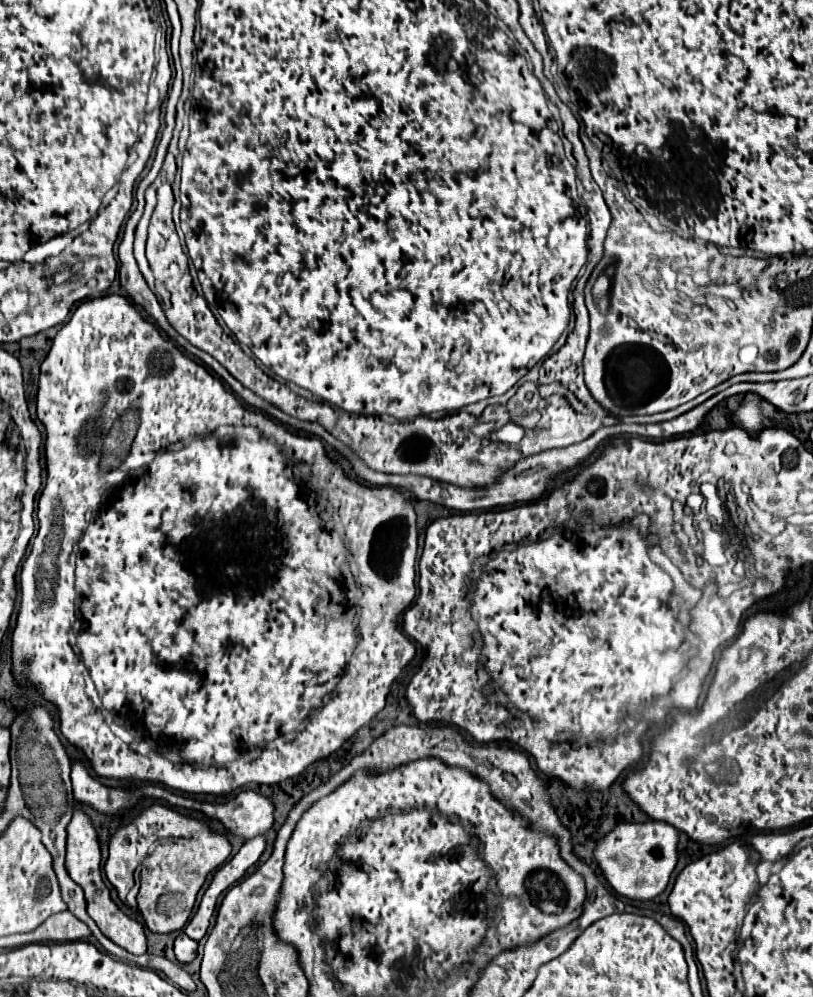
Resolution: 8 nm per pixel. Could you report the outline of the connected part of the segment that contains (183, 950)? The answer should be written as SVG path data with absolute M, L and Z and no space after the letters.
M185 932L175 938L175 956L181 964L189 964L197 958L197 942L191 940Z

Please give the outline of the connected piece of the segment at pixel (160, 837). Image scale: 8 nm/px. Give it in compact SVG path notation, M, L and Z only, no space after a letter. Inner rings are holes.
M155 802L153 806L145 808L131 824L127 824L115 832L115 836L109 842L109 858L105 862L105 874L107 874L109 882L117 888L119 898L125 902L125 896L129 894L129 890L133 888L133 882L135 882L135 870L141 864L141 888L137 894L137 908L143 916L145 926L151 932L167 934L167 932L181 930L187 924L189 914L195 906L195 896L201 890L207 874L213 872L215 868L219 868L229 854L231 854L231 844L225 834L211 832L205 822L201 822L193 816L183 816L183 814L175 812L175 809Z

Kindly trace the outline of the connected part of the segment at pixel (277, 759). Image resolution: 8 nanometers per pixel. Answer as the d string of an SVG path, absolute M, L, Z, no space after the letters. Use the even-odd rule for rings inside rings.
M111 294L111 296L103 296L103 298L91 298L91 300L85 300L85 302L81 302L79 304L79 308L73 312L73 316L71 316L71 320L57 332L57 336L55 336L55 340L53 340L53 346L51 346L51 350L49 350L49 354L47 354L47 358L41 362L41 376L39 376L39 392L37 392L37 416L39 416L39 420L43 422L43 426L45 426L45 430L47 430L47 440L45 440L45 452L47 452L47 486L45 486L45 490L43 490L43 494L41 494L41 500L39 500L39 512L37 512L37 516L39 516L39 532L37 532L37 536L35 536L35 542L33 542L33 550L31 550L31 556L27 556L27 560L23 562L23 570L21 570L21 580L19 580L19 592L21 592L21 606L19 606L19 616L17 616L17 626L15 626L15 630L13 630L13 640L11 640L11 672L13 672L13 678L21 684L21 682L29 682L47 702L51 702L51 704L55 704L57 706L57 712L59 712L59 730L61 730L61 734L89 760L89 764L91 764L91 768L95 770L95 774L97 776L101 776L101 778L113 778L113 780L127 780L127 782L153 782L153 784L163 784L163 786L167 786L167 788L171 788L171 790L179 790L179 792L187 792L187 794L213 794L213 796L227 796L227 794L231 794L233 790L237 790L237 788L241 788L241 786L245 786L245 784L249 784L249 782L259 782L259 784L277 784L277 782L283 782L283 780L287 780L287 778L295 778L295 776L299 776L307 766L311 766L313 762L317 762L317 760L321 760L321 758L327 758L329 754L333 754L335 750L339 750L341 746L343 746L343 742L345 740L349 740L359 728L363 728L363 726L367 726L369 722L371 722L371 718L380 712L386 704L387 695L389 694L389 690L391 690L391 684L399 678L399 674L403 672L403 668L413 660L413 656L416 654L416 646L413 644L405 634L403 634L403 630L401 630L401 626L399 626L399 618L401 618L401 614L405 612L410 606L411 602L415 600L415 594L417 594L417 588L415 588L415 560L417 560L417 524L415 524L415 510L413 510L413 504L411 504L411 500L409 498L405 498L403 494L401 494L401 490L399 488L393 488L393 486L367 486L367 484L361 484L361 482L355 482L355 480L351 480L351 478L347 478L347 474L343 472L343 468L337 464L337 462L333 462L329 456L327 456L327 452L323 450L323 444L321 444L321 440L319 438L309 438L309 436L299 436L299 434L291 434L287 428L283 428L283 426L279 426L279 424L275 424L271 418L267 418L267 416L263 416L263 414L259 414L259 410L247 410L237 398L235 398L235 394L231 392L231 390L227 390L225 386L223 386L223 382L219 380L219 378L215 378L213 374L209 374L201 364L197 364L195 360L191 360L189 356L185 356L171 340L165 340L161 334L159 334L159 328L153 324L153 322L149 322L143 314L141 314L141 310L129 300L129 298L125 298L125 296L119 296L119 294ZM129 408L135 408L135 410L139 410L141 412L141 424L139 424L139 430L137 430L137 434L135 434L135 440L133 440L133 446L131 446L131 452L129 452L129 456L127 456L127 460L125 460L125 468L131 468L131 472L129 472L129 476L127 478L123 478L123 482L121 484L113 484L111 488L107 488L105 490L105 482L107 482L107 472L101 472L99 470L99 460L101 460L101 446L99 446L99 442L103 444L103 438L105 438L105 434L109 432L109 428L113 426L113 422L117 420L117 418L121 418ZM254 428L261 430L261 438L259 440L254 440ZM297 460L299 462L305 462L305 464L311 464L311 468L313 468L313 472L317 472L319 474L319 484L329 492L329 502L331 502L331 506L335 506L337 508L337 512L341 514L341 522L343 522L343 526L345 526L345 538L347 538L347 546L349 546L349 550L351 550L351 554L355 556L355 562L357 562L357 566L359 566L359 570L361 570L361 576L357 578L357 584L361 586L361 590L363 590L363 596L361 596L361 601L358 602L358 605L355 604L357 602L357 594L353 596L353 592L349 594L343 586L345 586L345 576L341 574L341 566L343 566L343 562L345 562L345 542L341 542L341 536L335 532L335 524L333 524L333 518L331 518L331 514L327 512L327 506L325 506L325 502L319 502L317 498L315 498L315 494L309 490L309 488L305 488L305 486L299 486L297 482L295 482L295 474L293 474L293 468L295 468L295 464L297 464ZM97 496L101 496L101 506L97 508L97 510L93 510L93 518L91 518L91 524L87 526L87 512L89 512L89 508L93 508L93 502L95 502L95 498ZM79 542L79 556L77 556L77 570L75 570L75 576L73 576L73 570L71 570L71 566L69 566L69 556L71 556L71 552L73 552L73 546ZM227 564L237 564L237 566L241 566L243 570L245 570L245 576L241 578L241 582L239 584L233 584L231 580L227 580L227 576L225 576L225 572L223 572L223 568L227 566ZM75 592L77 592L77 626L75 626L75 634L73 634L73 624L75 624ZM75 636L77 636L77 642L81 642L81 654L85 654L85 666L83 666L83 660L81 660L81 656L79 656L79 648L77 648L77 644L75 644ZM350 664L348 671L349 676L351 676L351 690L347 690L347 692L343 692L343 694L339 694L337 698L333 698L333 700L329 700L327 704L323 704L323 698L327 696L327 694L331 694L333 690L335 690L335 686L339 684L339 678L341 678L341 674L343 674L343 670L345 670L345 666ZM85 668L89 670L89 676L91 676L91 680L93 680L93 684L95 684L95 688L97 688L97 694L99 694L99 698L101 698L101 702L103 702L103 708L107 710L107 712L111 712L113 714L113 720L115 720L115 724L123 724L125 728L131 728L131 730L135 730L137 734L143 734L143 738L145 740L149 740L149 742L153 742L155 744L155 750L159 750L161 754L165 754L167 750L177 750L179 754L181 754L181 758L183 760L187 760L187 762L193 762L193 764L215 764L215 766L209 766L209 768L205 768L205 770L201 770L201 768L181 768L181 770L177 770L177 766L171 762L171 760L167 760L167 758L163 758L161 754L157 754L157 752L151 752L151 754L147 754L147 756L141 756L141 754L137 754L137 752L131 752L129 750L129 746L125 744L125 742L121 742L111 730L109 730L109 726L105 724L105 720L103 720L103 716L97 712L97 708L91 704L91 700L85 696L85 692L83 692L83 688L85 688ZM307 720L307 724L305 724L305 730L303 732L297 732L297 736L295 733L289 734L289 732L295 732L297 728L299 728L299 724L301 722L305 722Z

